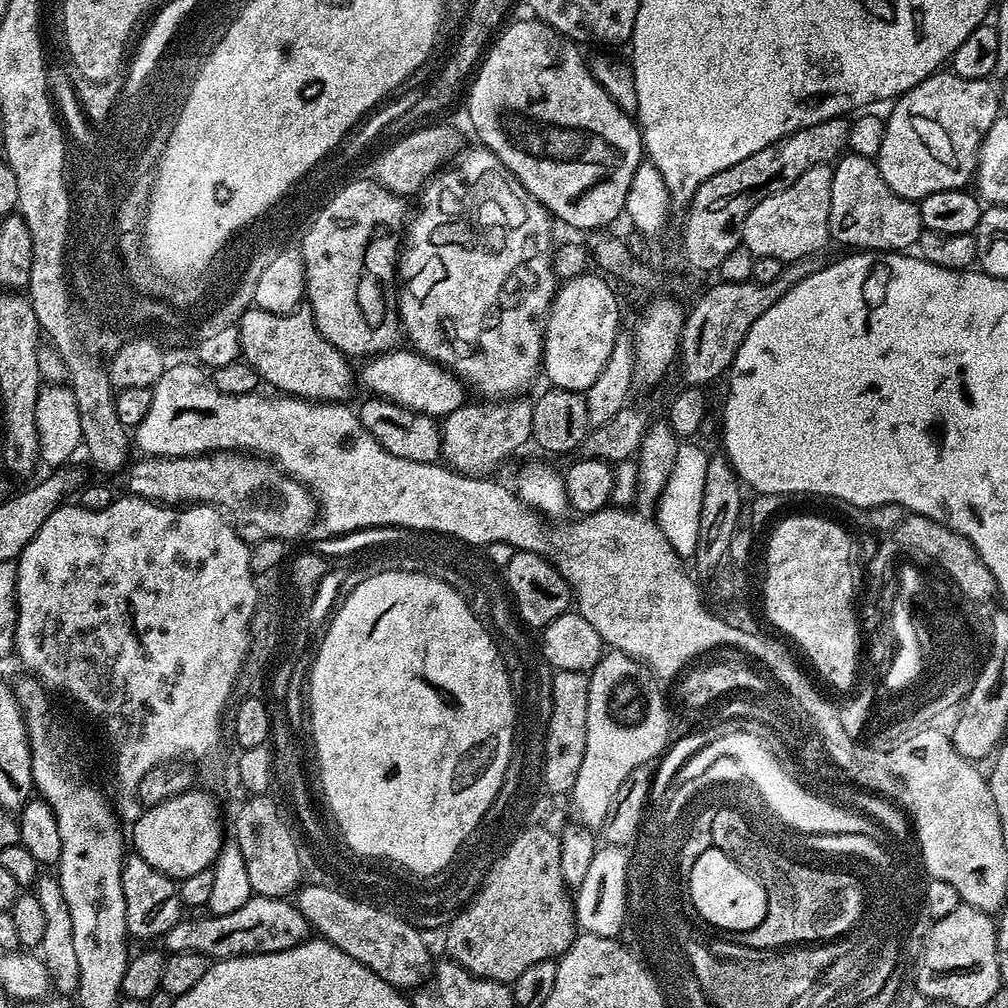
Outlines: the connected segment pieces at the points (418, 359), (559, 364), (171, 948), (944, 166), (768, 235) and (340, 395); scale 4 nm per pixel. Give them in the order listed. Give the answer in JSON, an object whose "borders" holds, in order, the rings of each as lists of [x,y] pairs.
{"borders":[[[[415,350],[400,352],[381,352],[379,356],[371,357],[364,369],[359,369],[358,380],[369,388],[371,395],[376,398],[392,400],[395,404],[403,404],[416,412],[425,412],[433,418],[449,416],[465,403],[465,385],[455,372],[447,369],[435,359],[429,358]]],[[[592,275],[575,276],[557,287],[542,328],[542,372],[548,375],[547,383],[554,388],[581,394],[594,386],[594,378],[602,374],[602,366],[606,366],[606,358],[610,358],[610,350],[614,350],[614,342],[621,331],[620,304],[611,286],[604,281],[607,279],[603,275]]],[[[253,895],[234,914],[213,916],[204,914],[201,920],[181,919],[162,937],[163,947],[169,953],[203,952],[209,958],[254,956],[258,952],[281,952],[309,939],[310,925],[295,903],[284,898]]],[[[941,70],[918,82],[918,86],[914,86],[909,92],[900,93],[891,105],[892,113],[887,113],[884,121],[882,150],[878,157],[882,178],[886,186],[894,190],[894,194],[919,202],[938,190],[964,188],[967,180],[969,183],[975,177],[980,143],[1002,112],[1000,100],[996,97],[996,88],[992,83],[991,79],[971,80],[957,76],[951,70]]],[[[832,164],[810,166],[810,170],[790,182],[790,186],[778,190],[773,196],[762,198],[762,202],[758,202],[758,206],[746,214],[740,228],[743,247],[748,247],[753,257],[765,256],[783,262],[823,253],[823,248],[830,244],[828,223],[832,169]]],[[[252,306],[239,318],[240,351],[243,359],[254,366],[265,385],[273,384],[275,391],[280,394],[299,396],[305,400],[317,402],[348,402],[352,396],[352,380],[354,384],[354,368],[350,365],[349,357],[339,352],[334,345],[318,330],[316,319],[312,316],[312,309],[301,306],[295,312],[285,312],[282,316],[275,316],[261,308]]]]}

